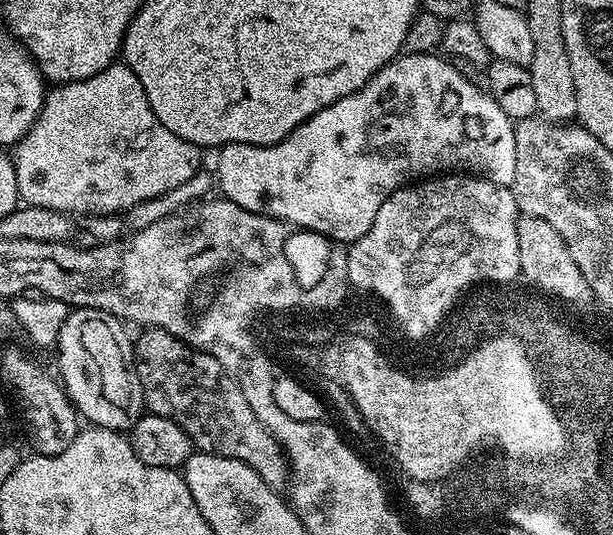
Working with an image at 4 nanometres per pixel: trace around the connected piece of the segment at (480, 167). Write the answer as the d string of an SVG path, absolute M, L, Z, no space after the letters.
M409 53L399 54L397 59L391 61L388 65L384 65L379 71L371 77L356 93L352 93L348 97L344 97L340 101L336 101L332 105L328 105L324 109L320 109L314 114L311 119L307 119L306 122L301 123L300 126L295 129L290 135L287 135L285 139L281 139L278 143L270 143L267 147L261 147L260 145L252 145L251 143L230 143L226 147L221 148L217 152L218 155L218 173L216 172L216 187L220 189L221 198L230 199L236 205L240 205L244 209L248 209L252 213L260 213L261 215L271 215L273 219L281 219L283 223L293 225L295 228L303 229L307 227L310 231L315 231L315 236L325 237L334 240L336 243L343 245L349 245L355 243L360 237L364 237L364 233L368 233L368 229L372 229L372 221L376 221L376 213L380 213L380 205L384 205L384 201L388 201L388 197L392 193L396 193L402 187L405 187L415 181L425 180L427 177L437 176L439 173L465 173L473 175L480 179L487 179L492 181L496 185L501 187L513 188L514 178L516 177L516 133L514 132L515 120L508 117L508 113L504 113L504 109L500 109L500 105L496 105L496 101L490 96L477 82L469 80L468 77L464 77L457 71L453 62L447 61L441 54L431 53L429 55L412 55Z

